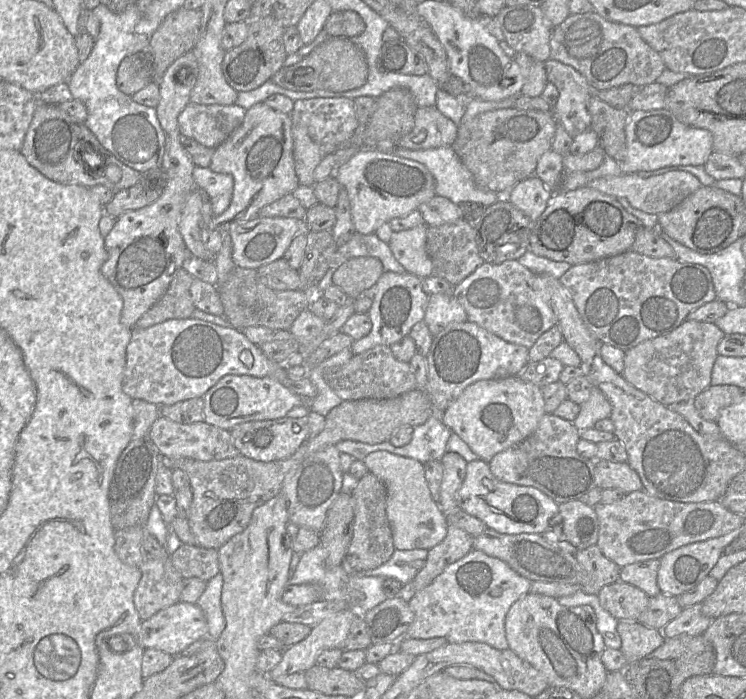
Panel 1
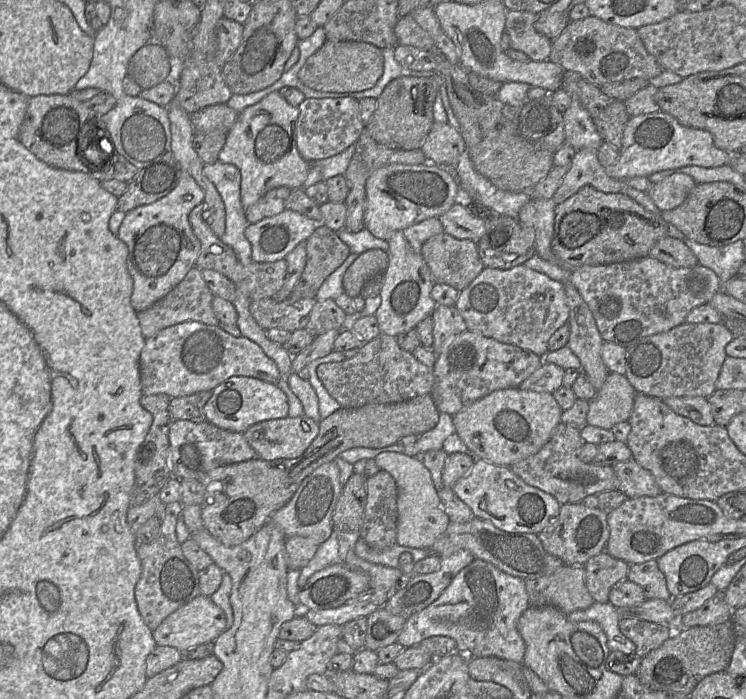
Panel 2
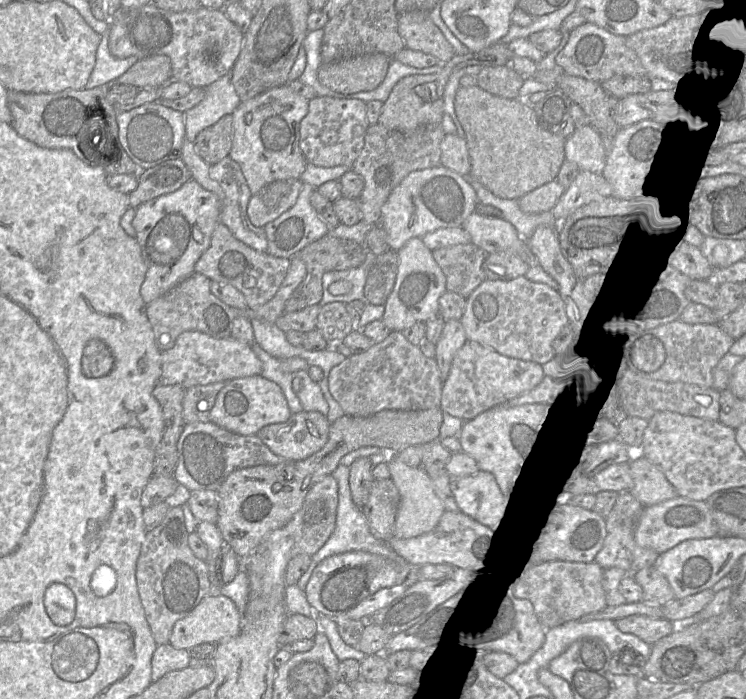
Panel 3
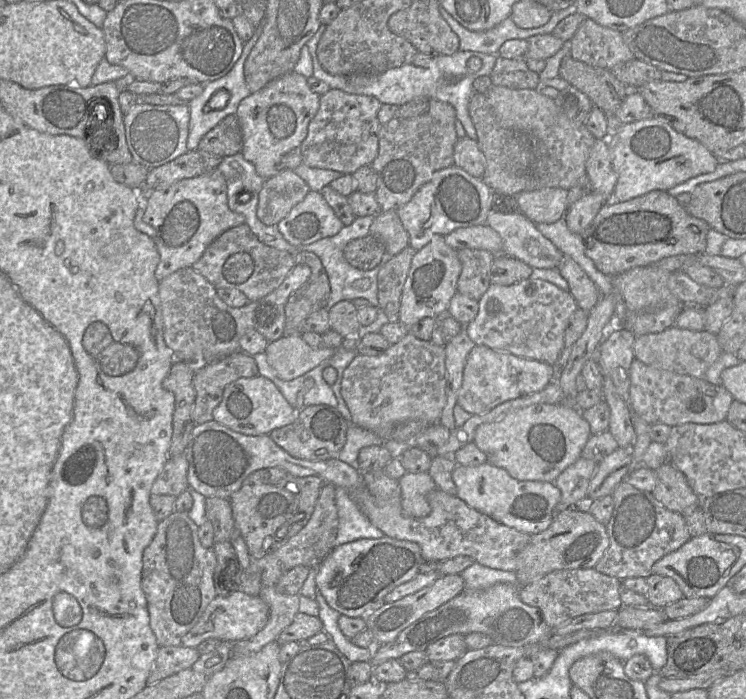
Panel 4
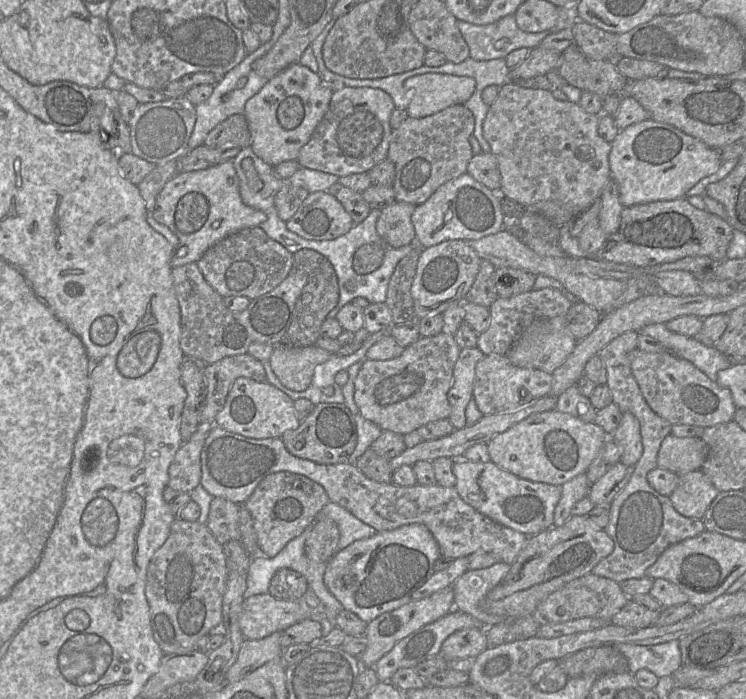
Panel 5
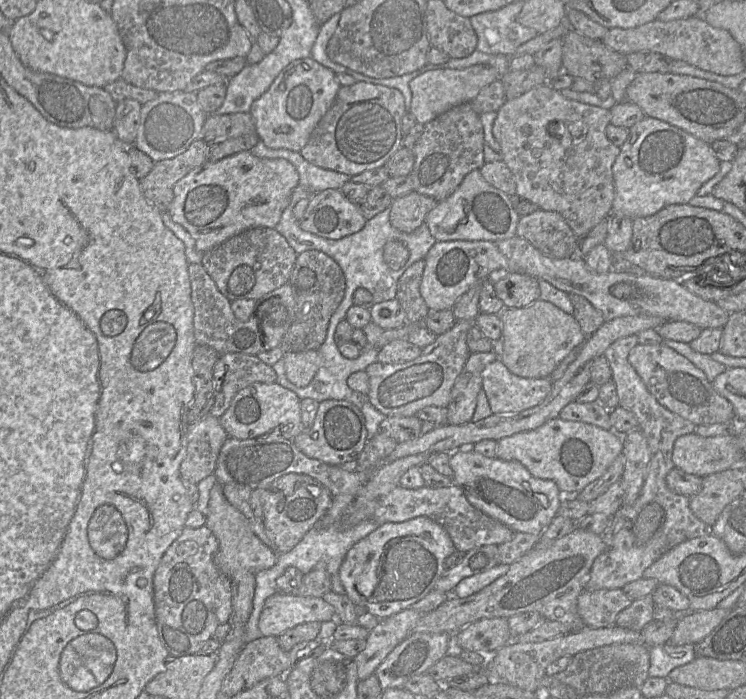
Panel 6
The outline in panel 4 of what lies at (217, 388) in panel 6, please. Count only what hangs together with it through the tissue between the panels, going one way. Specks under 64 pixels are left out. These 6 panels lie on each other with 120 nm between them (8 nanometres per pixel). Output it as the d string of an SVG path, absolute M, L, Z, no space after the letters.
M243 351L197 368L193 378L196 398L191 413L195 425L213 420L213 411L220 404L227 385L239 378L257 375L259 370L254 357Z

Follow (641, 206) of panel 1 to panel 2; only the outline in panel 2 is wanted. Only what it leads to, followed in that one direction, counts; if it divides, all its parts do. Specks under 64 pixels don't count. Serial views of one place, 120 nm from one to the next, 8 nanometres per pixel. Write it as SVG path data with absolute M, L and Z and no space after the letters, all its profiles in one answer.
M675 173L653 184L647 194L660 211L667 211L679 207L695 186L691 176Z

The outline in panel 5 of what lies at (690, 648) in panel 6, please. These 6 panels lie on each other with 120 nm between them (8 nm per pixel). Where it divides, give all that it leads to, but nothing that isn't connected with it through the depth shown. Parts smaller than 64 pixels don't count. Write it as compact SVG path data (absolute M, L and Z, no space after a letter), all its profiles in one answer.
M678 640L655 645L618 643L611 646L627 658L628 671L632 674L647 669L661 678L672 675L682 665Z

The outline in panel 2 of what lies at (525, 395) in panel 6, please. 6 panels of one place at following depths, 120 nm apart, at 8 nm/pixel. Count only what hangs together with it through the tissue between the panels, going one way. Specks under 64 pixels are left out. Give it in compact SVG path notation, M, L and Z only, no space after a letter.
M466 330L445 340L436 354L431 396L439 412L455 415L493 391L519 387L541 365L541 357L529 350Z

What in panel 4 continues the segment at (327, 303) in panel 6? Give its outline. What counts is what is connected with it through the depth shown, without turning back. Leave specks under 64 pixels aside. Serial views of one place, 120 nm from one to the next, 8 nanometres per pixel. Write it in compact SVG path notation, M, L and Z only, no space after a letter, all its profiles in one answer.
M301 251L294 255L295 264L306 264L311 269L308 280L293 292L285 305L284 335L303 333L306 319L325 308L330 297L330 283L320 258L313 252Z

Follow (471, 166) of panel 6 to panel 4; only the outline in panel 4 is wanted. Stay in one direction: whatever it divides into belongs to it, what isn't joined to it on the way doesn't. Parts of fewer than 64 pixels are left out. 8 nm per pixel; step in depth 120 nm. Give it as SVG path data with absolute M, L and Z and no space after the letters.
M432 100L428 110L410 118L393 118L381 124L378 132L378 154L370 166L377 174L375 196L380 211L397 209L408 203L418 189L431 180L438 171L454 166L454 147L458 141L455 130L456 112L452 105L439 100Z

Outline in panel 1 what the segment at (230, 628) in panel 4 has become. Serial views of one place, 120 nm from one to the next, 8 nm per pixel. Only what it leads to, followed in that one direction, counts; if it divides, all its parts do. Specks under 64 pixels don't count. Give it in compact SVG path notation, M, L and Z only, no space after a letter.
M177 602L142 621L136 639L131 634L116 634L109 638L107 645L109 650L115 654L122 654L138 644L144 649L154 648L171 656L177 656L193 642L202 640L207 636L208 624L202 609L196 603Z

